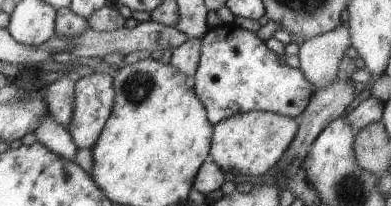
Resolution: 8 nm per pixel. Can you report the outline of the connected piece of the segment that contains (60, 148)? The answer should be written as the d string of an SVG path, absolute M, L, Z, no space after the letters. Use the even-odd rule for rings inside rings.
M46 113L46 117L33 133L40 145L44 145L46 149L50 149L68 161L74 161L77 147L72 143L72 138L66 128L54 123L49 113Z

